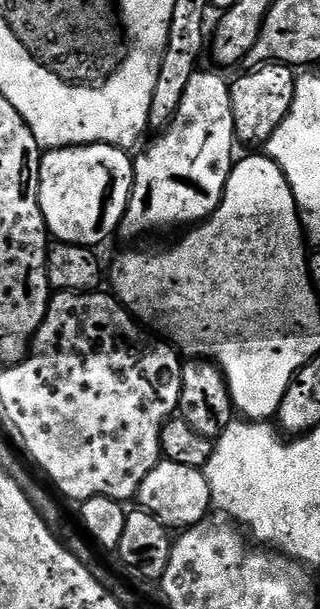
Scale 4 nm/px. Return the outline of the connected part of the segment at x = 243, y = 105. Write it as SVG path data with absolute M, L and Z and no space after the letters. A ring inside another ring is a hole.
M261 64L247 71L251 72L230 81L235 139L240 145L263 146L273 134L273 130L281 126L285 114L289 114L293 106L297 72L289 64Z

